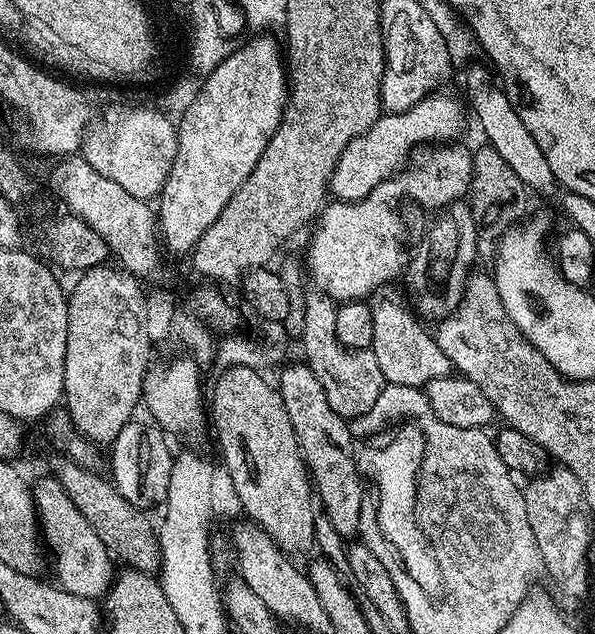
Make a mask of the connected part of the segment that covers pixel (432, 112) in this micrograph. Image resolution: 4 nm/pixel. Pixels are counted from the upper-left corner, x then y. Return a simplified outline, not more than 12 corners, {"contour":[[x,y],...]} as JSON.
{"contour":[[426,95],[382,114],[332,169],[329,194],[363,199],[423,145],[457,140],[463,104]]}

